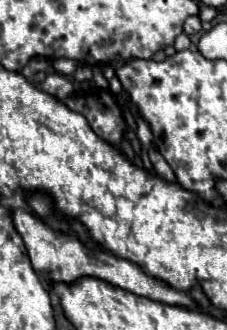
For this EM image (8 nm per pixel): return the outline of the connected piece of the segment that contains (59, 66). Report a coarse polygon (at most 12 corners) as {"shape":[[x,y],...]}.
{"shape":[[56,59],[54,69],[60,75],[72,75],[76,63],[72,59]]}

